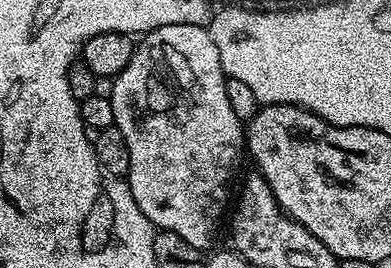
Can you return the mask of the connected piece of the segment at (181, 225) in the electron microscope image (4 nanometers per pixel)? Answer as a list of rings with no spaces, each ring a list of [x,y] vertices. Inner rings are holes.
[[[164,25],[152,29],[136,42],[131,63],[123,67],[113,82],[113,124],[123,131],[127,151],[131,151],[127,180],[135,203],[139,203],[139,211],[143,211],[158,230],[175,231],[175,235],[187,239],[191,247],[202,251],[208,250],[221,216],[222,221],[226,216],[231,201],[229,180],[241,153],[243,157],[245,145],[246,130],[227,100],[225,78],[215,39],[211,39],[205,25]]]

